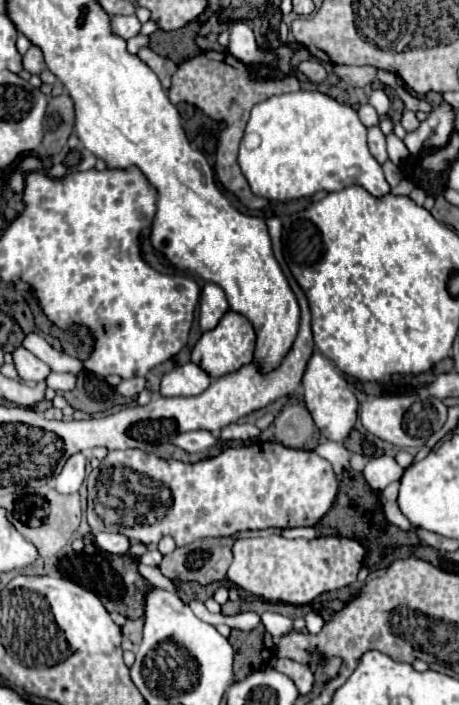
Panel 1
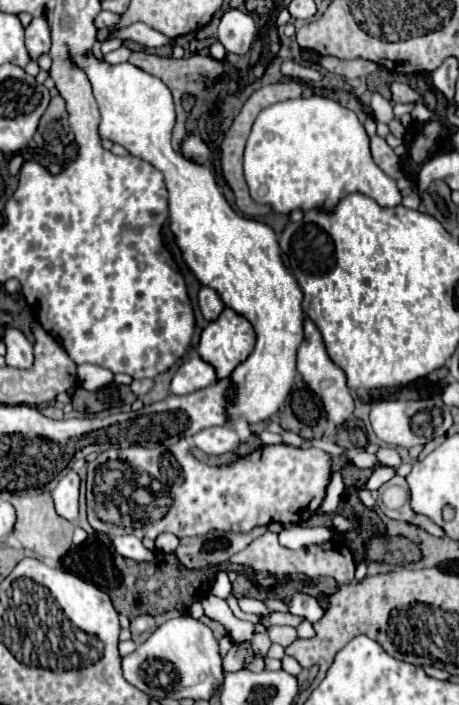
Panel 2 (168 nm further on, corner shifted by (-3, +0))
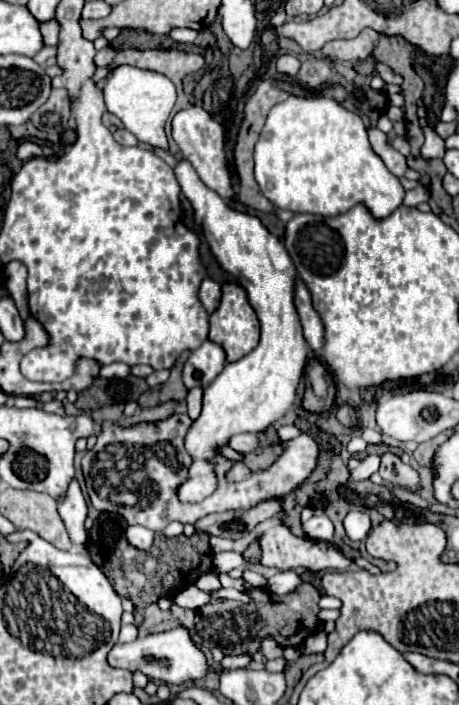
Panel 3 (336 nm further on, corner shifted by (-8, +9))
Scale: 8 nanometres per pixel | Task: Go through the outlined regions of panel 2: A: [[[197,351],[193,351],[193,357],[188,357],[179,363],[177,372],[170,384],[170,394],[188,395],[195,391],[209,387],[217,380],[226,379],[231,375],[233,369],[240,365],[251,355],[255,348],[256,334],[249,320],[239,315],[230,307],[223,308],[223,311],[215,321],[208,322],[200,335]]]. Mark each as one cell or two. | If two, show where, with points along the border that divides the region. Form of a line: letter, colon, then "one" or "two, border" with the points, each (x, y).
A: two, border (197, 351), (212, 366), (218, 379)

